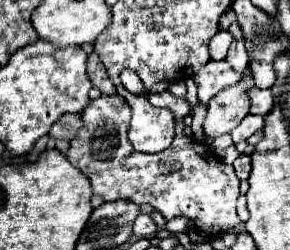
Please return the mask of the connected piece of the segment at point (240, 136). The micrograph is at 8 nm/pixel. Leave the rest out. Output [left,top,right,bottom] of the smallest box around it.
[231,114,263,144]

